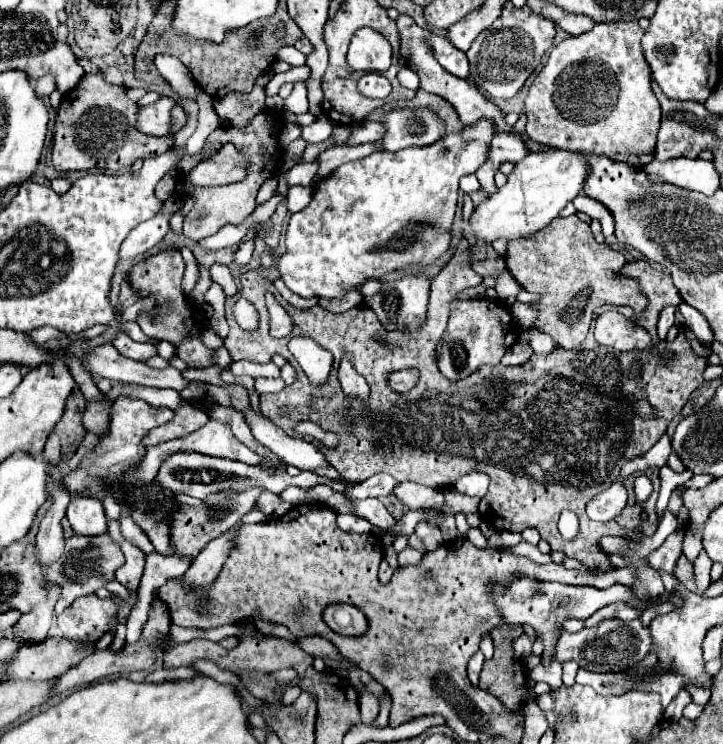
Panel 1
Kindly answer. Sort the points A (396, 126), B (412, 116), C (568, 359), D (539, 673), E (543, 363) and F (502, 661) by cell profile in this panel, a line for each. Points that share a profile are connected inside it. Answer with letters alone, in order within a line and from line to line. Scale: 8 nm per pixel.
A B
C E
D
F

